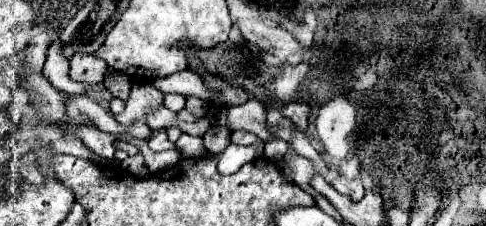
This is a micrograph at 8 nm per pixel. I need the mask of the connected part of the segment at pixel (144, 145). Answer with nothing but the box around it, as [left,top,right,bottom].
[117,135,181,174]

